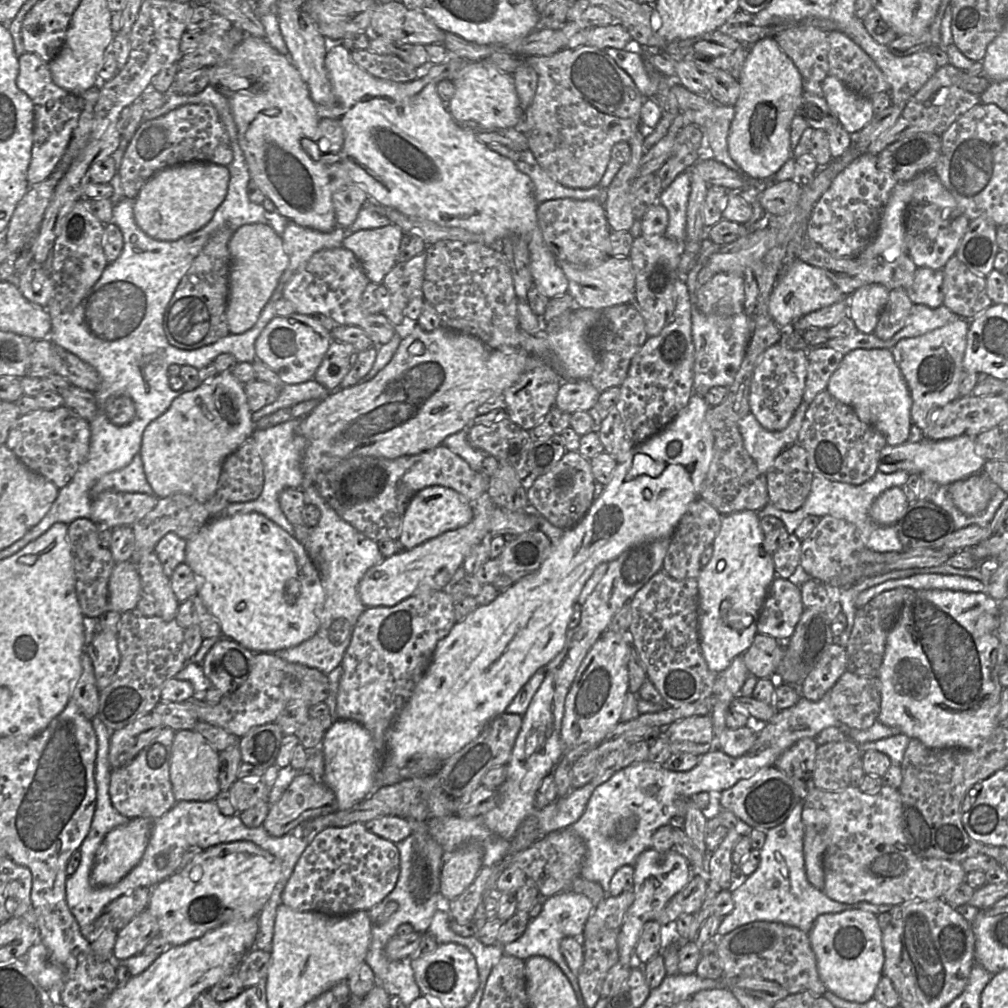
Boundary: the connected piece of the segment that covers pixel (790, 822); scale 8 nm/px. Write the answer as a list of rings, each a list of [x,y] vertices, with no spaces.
[[[799,801],[784,822],[765,831],[766,840],[760,850],[760,864],[742,885],[732,891],[734,907],[722,918],[716,933],[719,937],[754,921],[778,922],[809,933],[821,914],[859,909],[877,916],[892,909],[893,905],[874,905],[868,902],[843,904],[830,899],[823,891],[810,884],[805,872],[803,853],[803,806],[803,802]]]

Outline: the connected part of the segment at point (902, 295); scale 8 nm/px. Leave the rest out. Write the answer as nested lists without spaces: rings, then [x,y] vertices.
[[[905,288],[890,291],[888,302],[873,332],[874,335],[881,340],[891,339],[904,328],[913,305]]]

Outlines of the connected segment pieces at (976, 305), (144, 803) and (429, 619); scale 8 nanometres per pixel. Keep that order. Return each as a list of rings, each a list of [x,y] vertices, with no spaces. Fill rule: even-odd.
[[[955,255],[942,271],[943,305],[962,319],[971,321],[993,304],[987,295],[986,278],[972,272]]]
[[[162,728],[128,765],[111,770],[109,795],[121,815],[129,819],[158,819],[175,805],[170,781],[170,757],[176,732],[171,728]]]
[[[421,590],[392,607],[367,607],[356,623],[351,642],[339,665],[343,668],[343,675],[339,683],[336,713],[338,720],[360,723],[377,743],[382,758],[387,754],[387,730],[424,676],[437,643],[449,634],[456,623],[454,604],[446,590]]]

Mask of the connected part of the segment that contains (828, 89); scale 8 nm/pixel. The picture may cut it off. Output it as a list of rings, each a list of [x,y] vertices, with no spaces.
[[[828,74],[821,85],[829,108],[849,134],[861,131],[874,117],[870,99],[852,91],[835,76]]]

